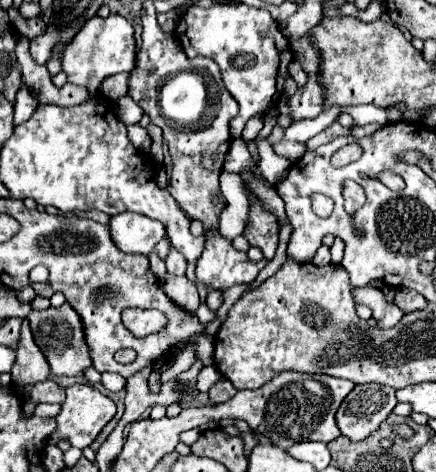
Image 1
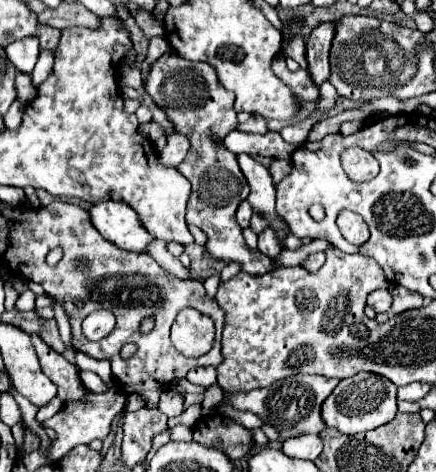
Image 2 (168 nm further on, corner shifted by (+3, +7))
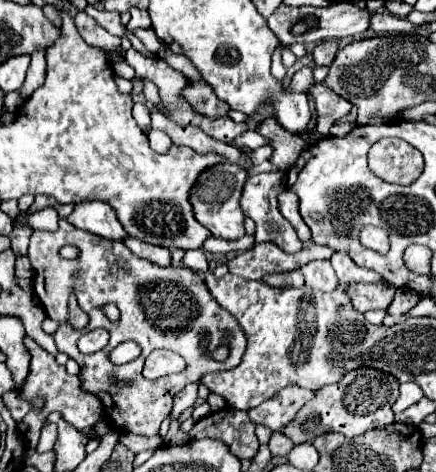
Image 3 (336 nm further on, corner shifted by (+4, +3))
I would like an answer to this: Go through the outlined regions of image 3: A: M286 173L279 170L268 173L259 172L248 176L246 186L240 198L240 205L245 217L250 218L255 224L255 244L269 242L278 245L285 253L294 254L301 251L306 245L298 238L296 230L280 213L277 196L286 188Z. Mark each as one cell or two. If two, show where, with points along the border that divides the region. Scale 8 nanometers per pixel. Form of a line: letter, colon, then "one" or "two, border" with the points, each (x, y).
A: one

